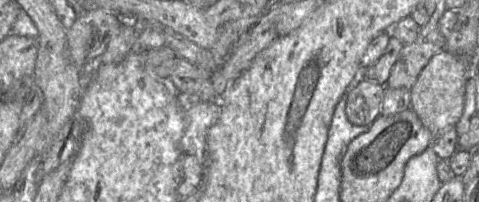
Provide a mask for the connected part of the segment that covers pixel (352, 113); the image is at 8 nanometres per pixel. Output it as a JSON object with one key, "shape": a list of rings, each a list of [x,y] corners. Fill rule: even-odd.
{"shape":[[[360,78],[356,86],[347,93],[345,112],[348,120],[357,126],[370,126],[381,115],[381,103],[386,85]]]}

